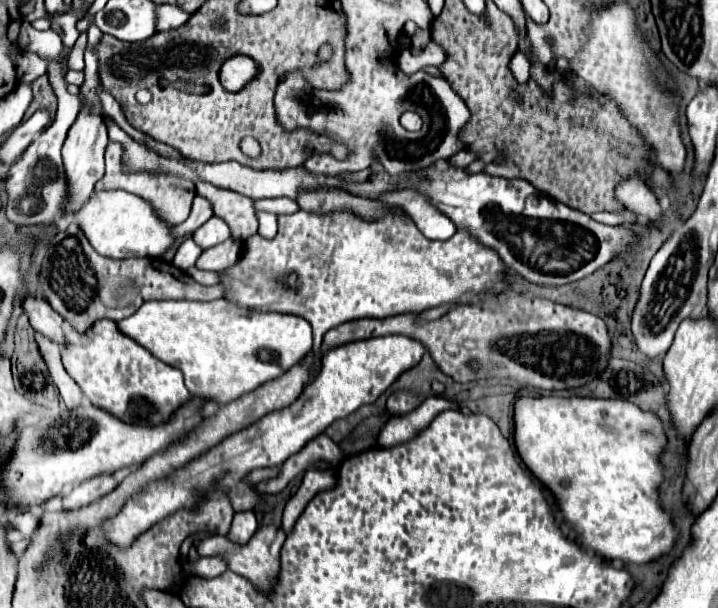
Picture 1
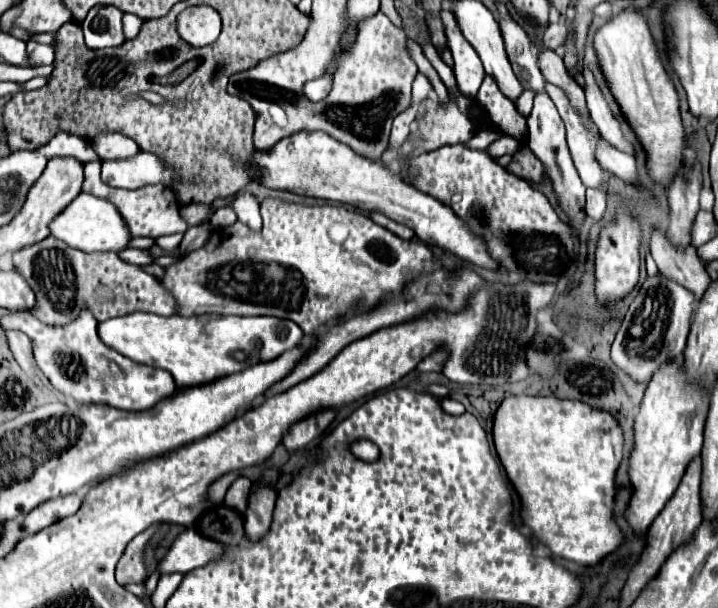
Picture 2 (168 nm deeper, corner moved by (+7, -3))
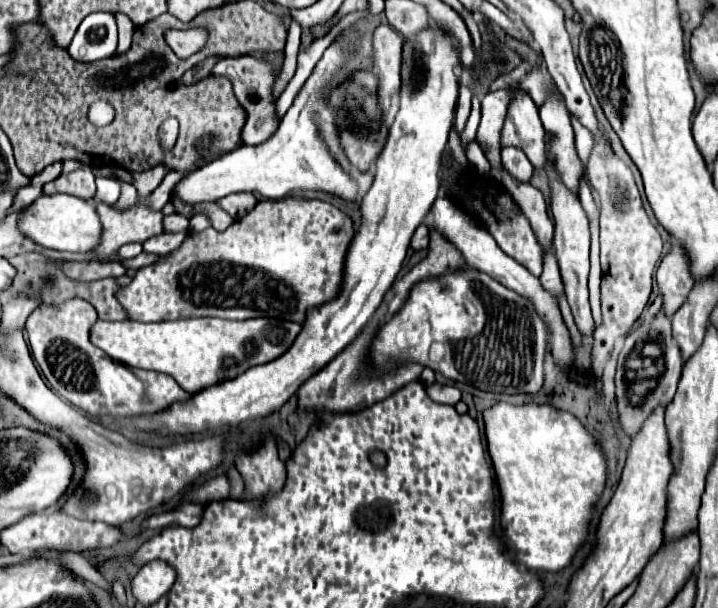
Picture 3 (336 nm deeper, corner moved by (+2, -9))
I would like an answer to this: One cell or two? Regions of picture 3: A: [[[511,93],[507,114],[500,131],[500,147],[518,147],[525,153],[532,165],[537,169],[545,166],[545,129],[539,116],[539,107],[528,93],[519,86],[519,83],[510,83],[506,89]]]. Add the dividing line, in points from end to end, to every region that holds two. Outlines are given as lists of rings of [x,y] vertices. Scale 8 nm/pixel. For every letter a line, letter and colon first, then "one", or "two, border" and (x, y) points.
A: one

